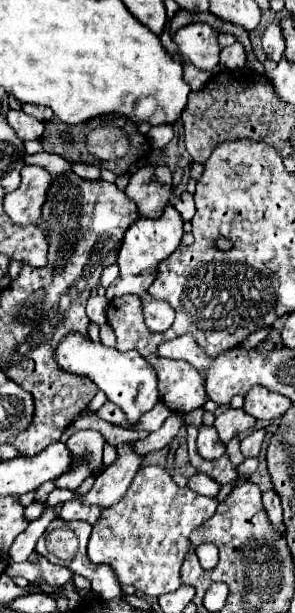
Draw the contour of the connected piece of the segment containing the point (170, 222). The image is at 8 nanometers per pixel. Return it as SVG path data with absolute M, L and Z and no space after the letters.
M166 205L164 213L160 219L144 219L140 217L138 221L134 221L126 235L124 235L124 241L122 241L122 247L120 247L120 253L118 253L118 265L120 265L120 279L116 279L116 283L112 283L108 289L106 289L106 299L112 301L116 297L122 297L122 295L138 295L138 297L144 297L148 293L148 287L152 285L154 277L156 277L156 271L158 271L158 265L160 261L164 261L182 241L182 217L180 213L172 207L172 205Z

